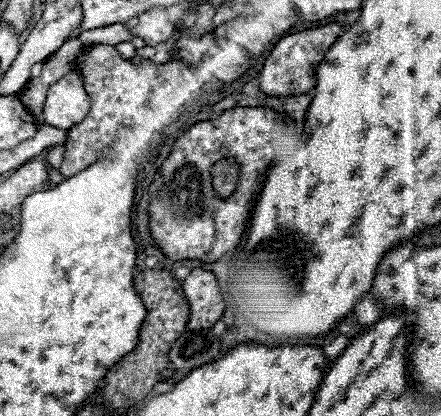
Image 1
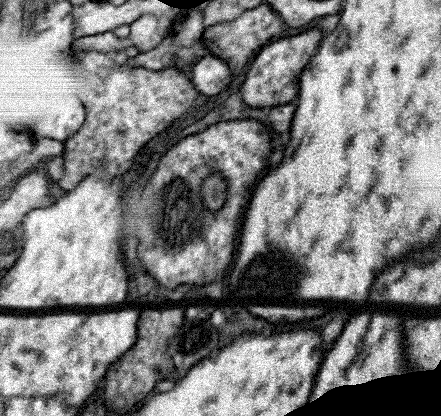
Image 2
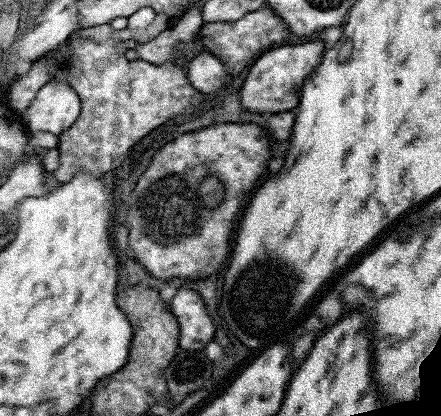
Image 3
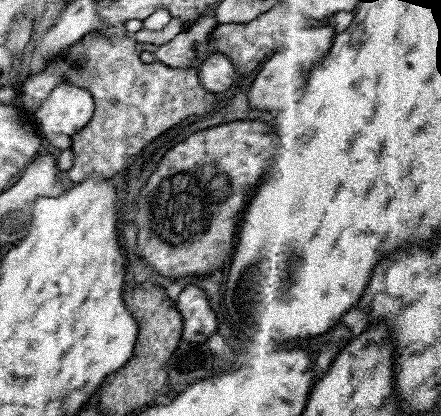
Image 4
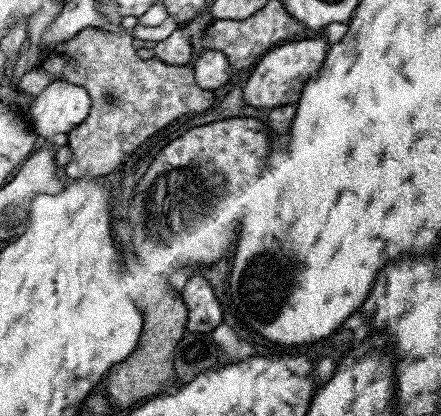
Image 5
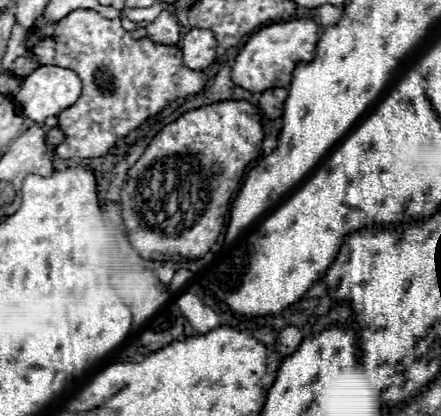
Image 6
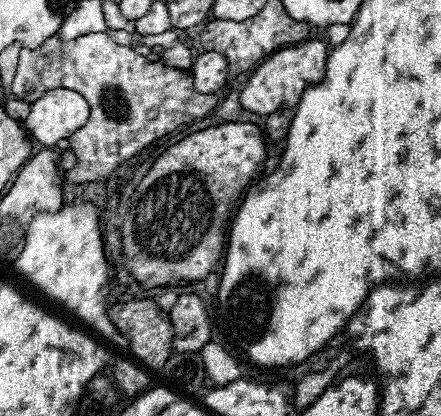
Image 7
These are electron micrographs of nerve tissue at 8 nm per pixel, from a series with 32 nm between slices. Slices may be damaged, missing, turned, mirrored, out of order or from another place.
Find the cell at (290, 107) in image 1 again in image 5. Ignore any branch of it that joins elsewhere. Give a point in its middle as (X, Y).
(281, 120)

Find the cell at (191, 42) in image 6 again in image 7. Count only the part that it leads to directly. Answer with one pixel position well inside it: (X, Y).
(210, 71)

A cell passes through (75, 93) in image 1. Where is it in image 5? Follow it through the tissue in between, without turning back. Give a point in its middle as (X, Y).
(62, 108)

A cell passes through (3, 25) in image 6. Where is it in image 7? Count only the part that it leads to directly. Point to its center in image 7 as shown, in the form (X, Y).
(9, 59)

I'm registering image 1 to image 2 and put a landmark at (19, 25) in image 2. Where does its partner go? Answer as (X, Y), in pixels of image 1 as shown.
(28, 14)

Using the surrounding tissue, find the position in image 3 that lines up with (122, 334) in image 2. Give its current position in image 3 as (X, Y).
(112, 354)

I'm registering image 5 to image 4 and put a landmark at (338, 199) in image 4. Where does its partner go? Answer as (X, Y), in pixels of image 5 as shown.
(342, 202)

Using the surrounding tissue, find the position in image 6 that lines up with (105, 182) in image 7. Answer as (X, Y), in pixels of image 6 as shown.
(97, 158)

